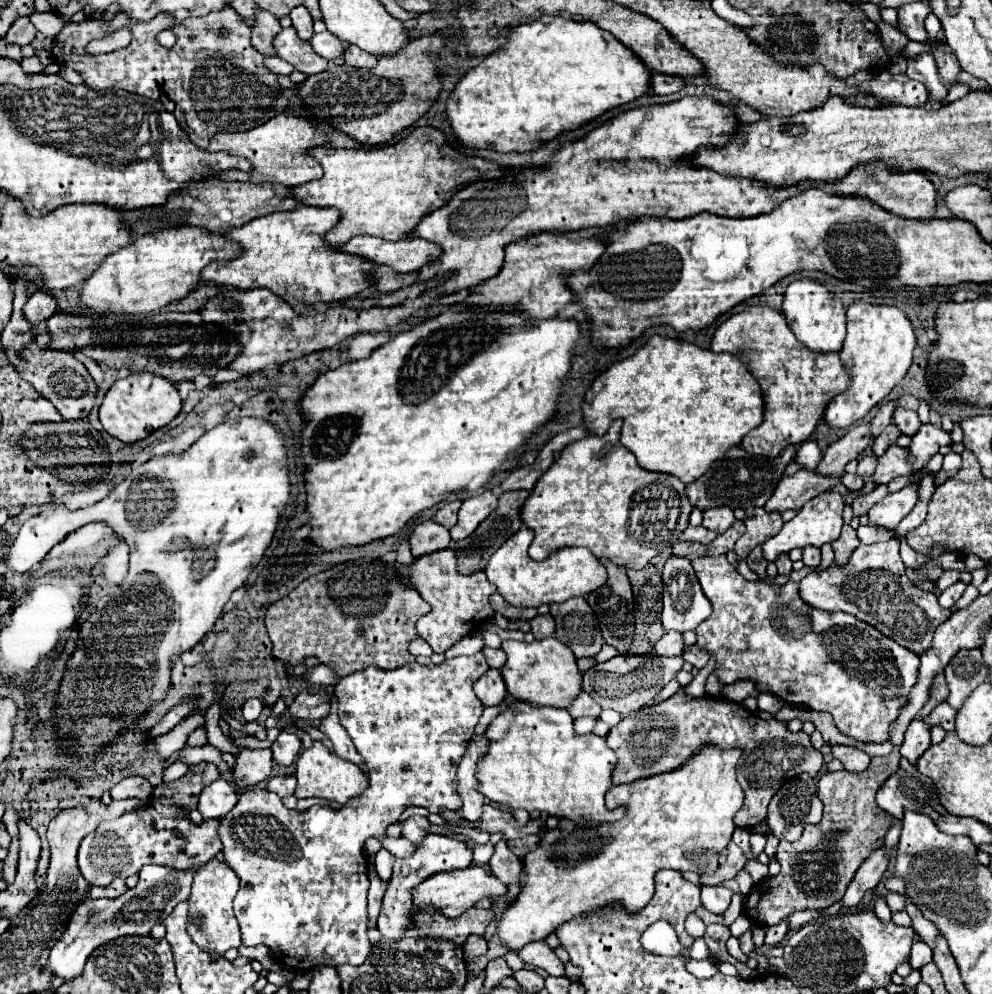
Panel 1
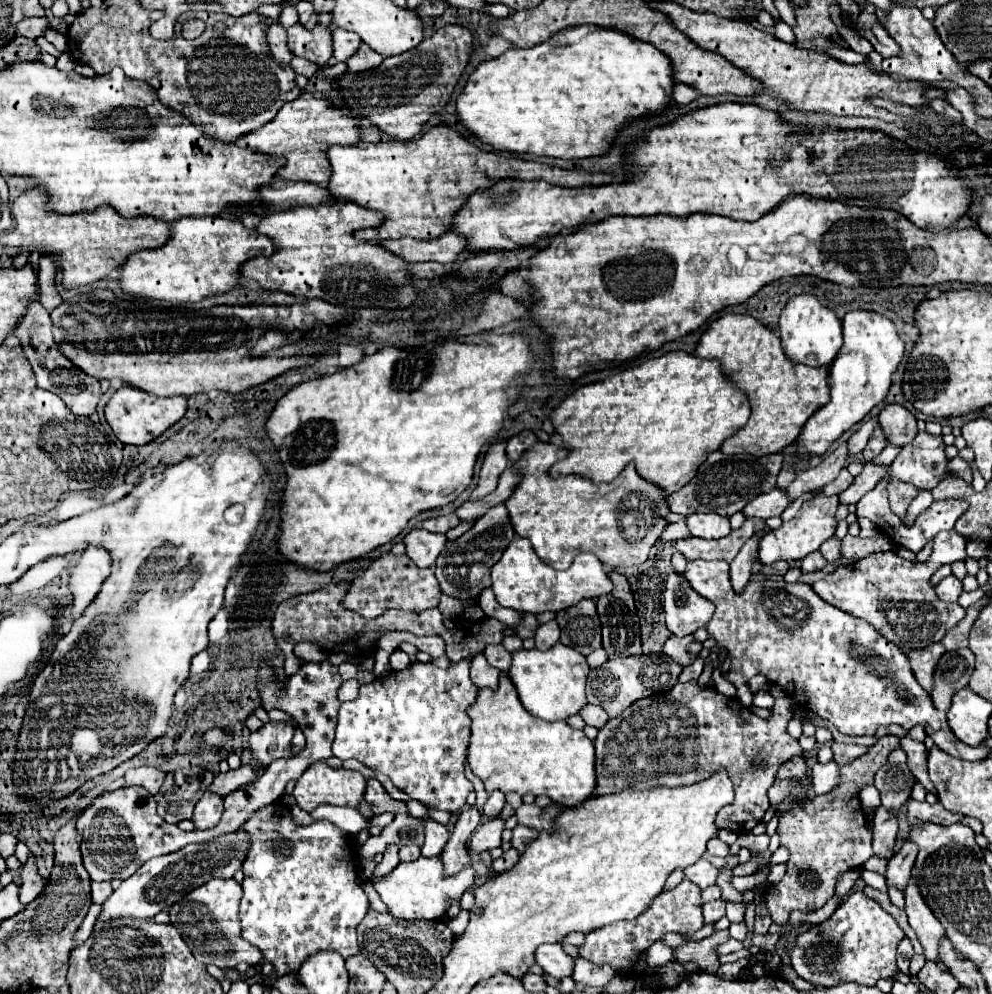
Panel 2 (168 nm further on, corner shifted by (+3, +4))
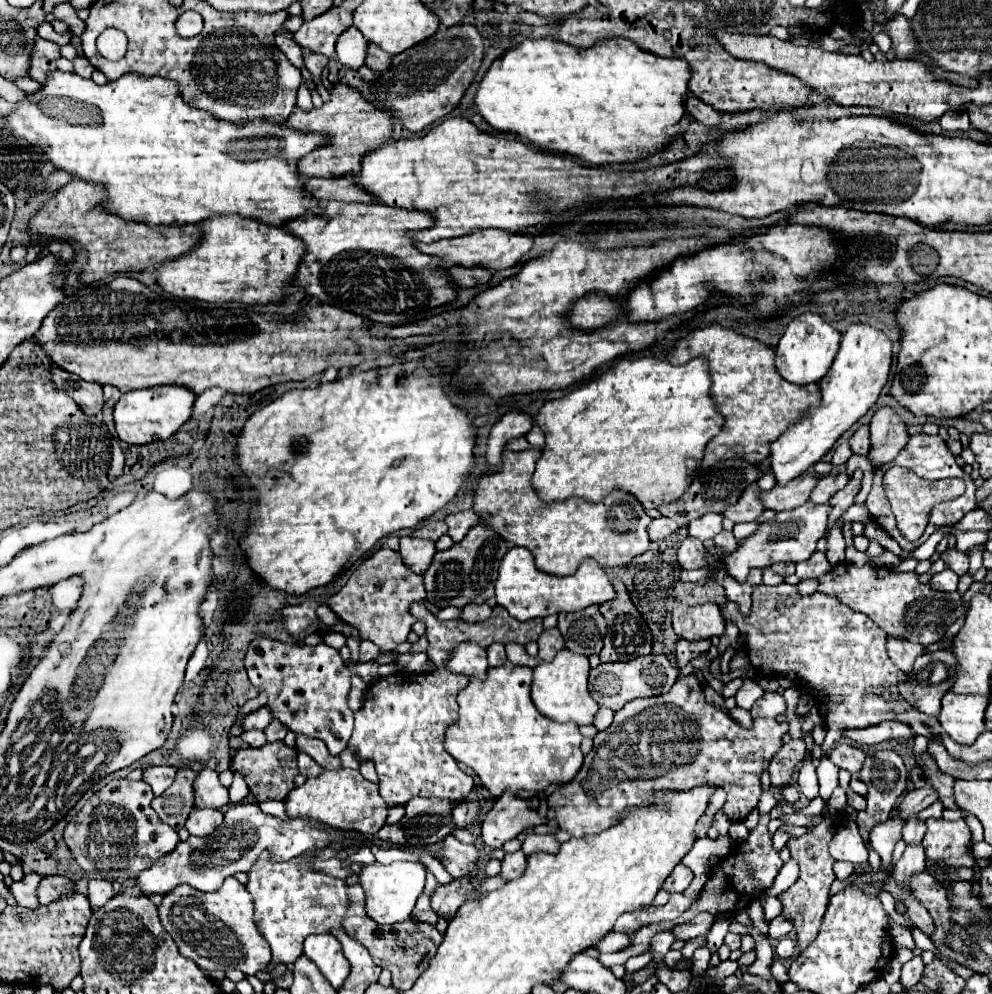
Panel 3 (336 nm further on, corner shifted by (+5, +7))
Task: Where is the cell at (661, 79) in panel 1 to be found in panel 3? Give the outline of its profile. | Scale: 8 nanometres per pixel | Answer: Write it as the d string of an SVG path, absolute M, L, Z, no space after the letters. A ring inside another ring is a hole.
M688 96L688 100L686 100L686 110L688 110L698 122L702 122L704 126L718 126L718 122L720 122L718 112L716 112L712 106L704 104L700 98Z

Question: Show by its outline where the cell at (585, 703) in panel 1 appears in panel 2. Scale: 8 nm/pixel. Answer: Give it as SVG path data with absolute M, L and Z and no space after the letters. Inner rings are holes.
M586 705L586 709L582 709L580 715L586 721L586 725L592 725L596 729L602 729L608 721L608 713L604 713L604 709L598 705Z

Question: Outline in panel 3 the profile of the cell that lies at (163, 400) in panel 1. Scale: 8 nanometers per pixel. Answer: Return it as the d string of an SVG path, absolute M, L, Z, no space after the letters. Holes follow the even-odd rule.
M160 386L156 390L124 392L114 406L114 424L118 438L128 444L148 444L152 440L166 440L190 418L196 394L180 390L178 386Z

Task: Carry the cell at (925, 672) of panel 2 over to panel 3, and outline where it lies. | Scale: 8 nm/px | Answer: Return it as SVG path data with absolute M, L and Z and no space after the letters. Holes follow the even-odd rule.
M888 638L888 656L890 660L902 670L902 672L912 672L914 662L918 656L924 654L924 646L902 640L902 638Z

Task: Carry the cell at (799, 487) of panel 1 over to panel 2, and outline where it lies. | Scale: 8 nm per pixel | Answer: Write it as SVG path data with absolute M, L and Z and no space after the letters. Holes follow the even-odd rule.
M772 489L770 493L764 493L762 497L756 497L754 501L750 501L750 505L746 505L746 509L742 509L742 513L746 517L760 517L760 519L780 517L780 513L788 505L790 505L790 501L788 501L786 493L780 489Z

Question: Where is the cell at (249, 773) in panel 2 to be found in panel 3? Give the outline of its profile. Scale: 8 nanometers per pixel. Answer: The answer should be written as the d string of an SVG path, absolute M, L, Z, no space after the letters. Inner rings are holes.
M204 768L198 772L196 778L196 802L194 806L198 808L222 808L230 802L228 788L224 788L218 780L218 772Z

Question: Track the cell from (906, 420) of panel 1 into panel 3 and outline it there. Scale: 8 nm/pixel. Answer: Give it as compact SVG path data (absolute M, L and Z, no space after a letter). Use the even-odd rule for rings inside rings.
M878 408L870 422L870 454L868 458L876 468L886 462L892 462L896 454L906 446L910 434L906 424L900 420L894 408Z

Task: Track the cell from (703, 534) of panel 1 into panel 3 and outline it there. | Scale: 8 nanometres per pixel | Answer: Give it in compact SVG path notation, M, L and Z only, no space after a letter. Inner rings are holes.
M656 518L652 522L652 526L648 528L650 540L662 540L662 538L666 538L670 534L676 534L678 530L680 530L680 526L672 518Z

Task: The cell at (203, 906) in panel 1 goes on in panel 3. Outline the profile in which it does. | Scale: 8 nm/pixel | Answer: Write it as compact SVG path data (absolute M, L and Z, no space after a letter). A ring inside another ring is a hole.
M228 878L216 892L196 890L196 894L180 896L174 890L164 896L158 914L160 922L164 920L164 930L178 944L180 952L186 958L192 958L202 970L228 972L238 968L244 974L256 974L268 966L270 950L264 938L256 934L256 924L252 922L252 898L236 878Z

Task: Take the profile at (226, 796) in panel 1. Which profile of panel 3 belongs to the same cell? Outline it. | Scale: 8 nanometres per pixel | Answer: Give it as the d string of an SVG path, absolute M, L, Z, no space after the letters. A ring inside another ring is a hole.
M194 808L188 816L186 828L192 836L204 836L212 834L220 824L224 822L224 814L218 808Z

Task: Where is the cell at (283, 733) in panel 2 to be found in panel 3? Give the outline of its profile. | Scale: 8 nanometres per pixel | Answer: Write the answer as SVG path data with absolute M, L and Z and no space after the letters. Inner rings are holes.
M280 740L266 742L260 748L242 748L242 750L238 750L234 754L234 758L232 758L230 770L236 770L236 772L240 772L246 778L248 788L250 788L250 792L254 794L254 798L258 802L264 802L264 800L286 800L288 792L292 790L294 778L298 774L296 756L298 756L298 750L286 746Z

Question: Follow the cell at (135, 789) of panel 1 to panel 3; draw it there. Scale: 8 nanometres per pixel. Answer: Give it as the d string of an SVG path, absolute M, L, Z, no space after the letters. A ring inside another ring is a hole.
M150 766L150 768L144 768L142 780L152 786L154 796L160 796L172 784L174 774L176 774L176 768L172 766Z

